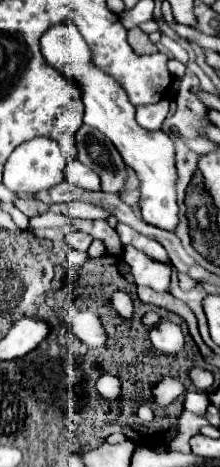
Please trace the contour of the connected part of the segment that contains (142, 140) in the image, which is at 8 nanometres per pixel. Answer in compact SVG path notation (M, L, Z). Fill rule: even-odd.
M70 22L54 24L40 38L40 48L48 64L64 72L64 76L80 82L82 102L84 102L84 124L98 128L106 138L116 146L122 160L128 168L132 168L140 180L140 210L144 222L158 226L162 230L174 232L178 228L178 202L176 202L176 150L170 132L150 132L136 124L134 106L128 102L126 92L104 72L96 70L90 64L90 48L84 42L78 28ZM142 158L150 158L152 162L142 162Z

